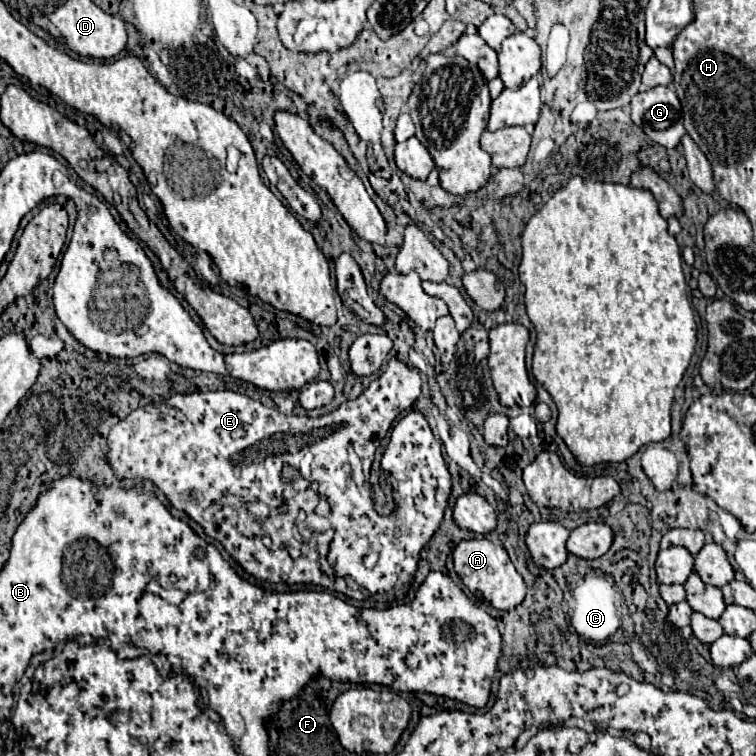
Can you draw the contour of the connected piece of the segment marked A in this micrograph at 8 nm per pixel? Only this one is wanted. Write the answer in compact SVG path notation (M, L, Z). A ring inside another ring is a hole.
M486 538L462 540L454 548L454 570L470 592L482 590L484 598L498 610L514 610L526 596L526 584L522 576L516 572L514 564L508 558L508 552L502 544L492 544Z

